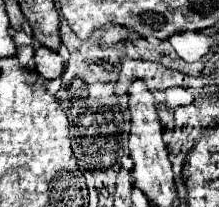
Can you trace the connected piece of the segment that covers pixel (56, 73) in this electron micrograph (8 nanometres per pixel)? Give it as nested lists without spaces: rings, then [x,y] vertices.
[[[40,47],[34,53],[34,63],[36,63],[36,71],[44,77],[44,79],[56,79],[62,75],[64,67],[62,67],[62,57],[56,51],[50,51],[48,47]]]

